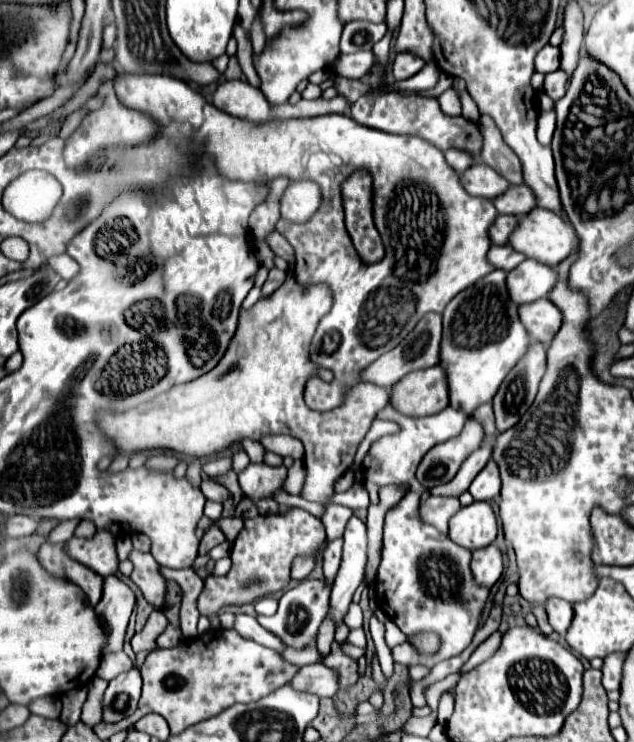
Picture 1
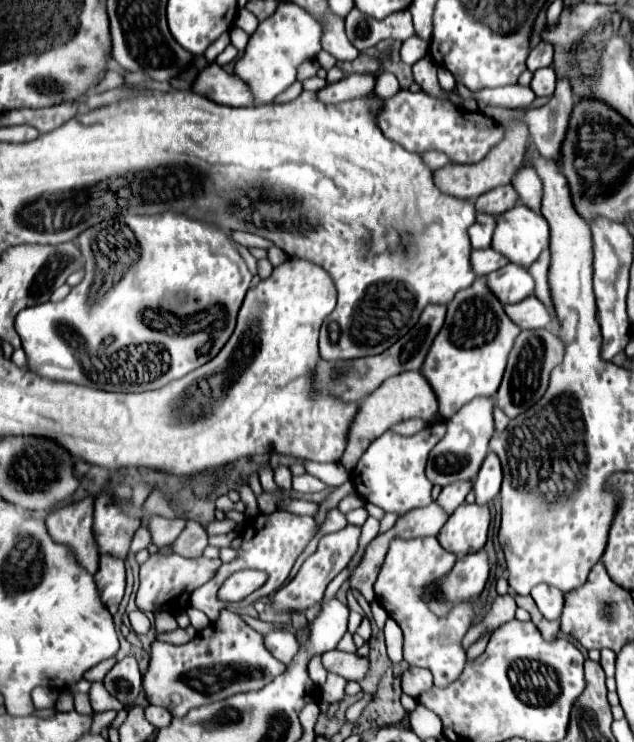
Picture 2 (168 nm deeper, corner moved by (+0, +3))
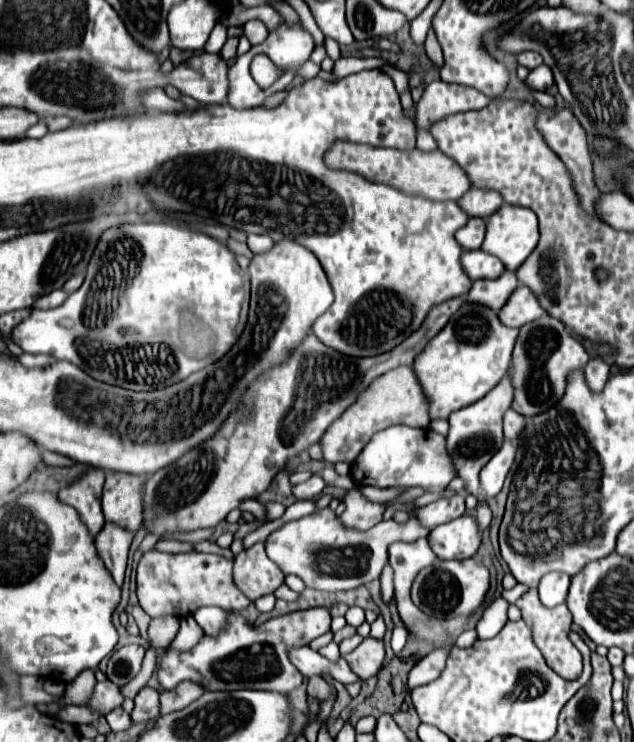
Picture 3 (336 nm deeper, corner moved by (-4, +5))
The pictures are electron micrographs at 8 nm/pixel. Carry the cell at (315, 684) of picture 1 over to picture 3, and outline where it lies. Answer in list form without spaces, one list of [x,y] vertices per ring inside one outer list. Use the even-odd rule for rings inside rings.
[[[371,637],[363,639],[363,643],[355,651],[343,655],[343,659],[349,663],[353,673],[363,681],[377,675],[377,671],[381,669],[383,657],[385,657],[383,641],[371,639]]]

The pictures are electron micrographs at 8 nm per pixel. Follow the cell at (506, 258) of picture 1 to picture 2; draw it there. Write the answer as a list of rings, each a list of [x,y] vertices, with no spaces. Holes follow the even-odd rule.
[[[479,249],[479,251],[473,251],[471,263],[473,263],[473,271],[477,271],[477,277],[483,277],[507,265],[507,259],[493,249]]]

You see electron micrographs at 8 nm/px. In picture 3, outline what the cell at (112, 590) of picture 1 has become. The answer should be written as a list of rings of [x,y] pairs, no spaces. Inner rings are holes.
[[[105,525],[105,529],[95,537],[97,553],[105,565],[105,569],[115,579],[117,587],[123,585],[125,569],[127,569],[127,557],[131,547],[131,533],[125,533],[125,529],[117,529],[117,525]]]

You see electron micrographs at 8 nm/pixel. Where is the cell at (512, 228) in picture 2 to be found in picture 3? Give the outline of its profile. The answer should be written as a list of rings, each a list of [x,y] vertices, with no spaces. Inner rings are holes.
[[[505,203],[501,209],[497,209],[493,215],[487,217],[487,235],[481,249],[493,253],[495,257],[501,257],[507,269],[517,271],[525,263],[525,259],[535,251],[537,243],[539,243],[539,225],[537,215],[531,209]]]

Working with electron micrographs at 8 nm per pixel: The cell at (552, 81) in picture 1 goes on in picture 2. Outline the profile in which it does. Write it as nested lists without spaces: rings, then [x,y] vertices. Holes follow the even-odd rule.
[[[553,67],[537,69],[531,79],[531,89],[535,91],[537,97],[551,97],[555,91],[555,81],[557,81],[557,77],[555,77]]]

